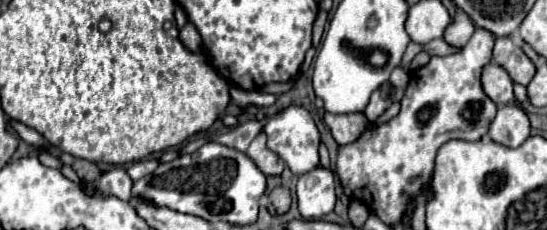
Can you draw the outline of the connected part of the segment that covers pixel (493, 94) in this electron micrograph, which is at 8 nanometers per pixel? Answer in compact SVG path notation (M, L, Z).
M493 61L483 67L481 85L483 85L485 95L497 105L507 105L515 99L513 97L513 81L509 79L507 71Z

